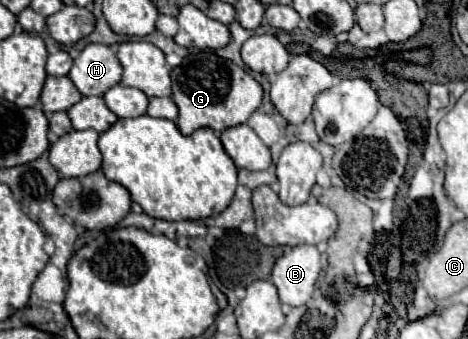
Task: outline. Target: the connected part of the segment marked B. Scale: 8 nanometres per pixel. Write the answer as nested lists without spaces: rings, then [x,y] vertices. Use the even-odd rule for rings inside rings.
[[[298,245],[284,251],[272,269],[272,283],[286,305],[306,305],[322,271],[322,257],[314,245]]]

